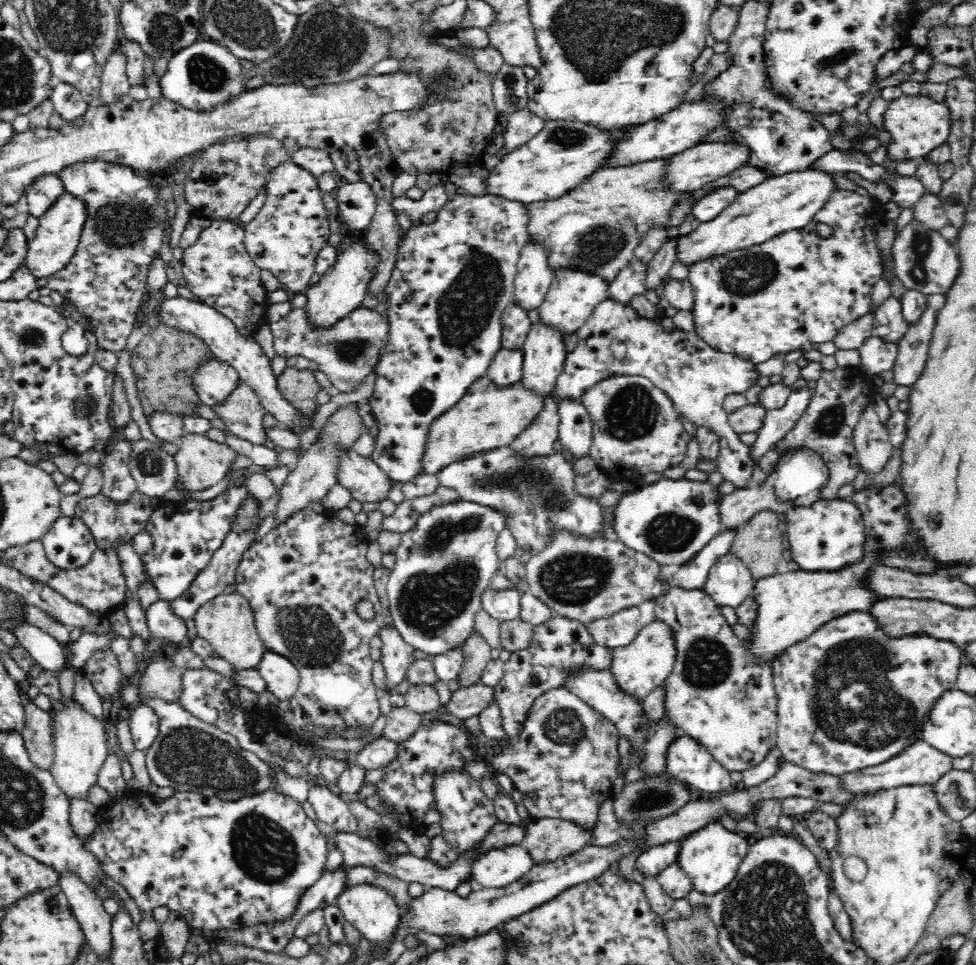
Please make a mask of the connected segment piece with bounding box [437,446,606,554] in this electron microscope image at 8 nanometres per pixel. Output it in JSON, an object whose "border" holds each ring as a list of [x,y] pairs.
{"border":[[[509,446],[458,459],[458,462],[451,462],[437,472],[440,486],[456,489],[466,501],[495,506],[508,514],[506,527],[512,529],[518,547],[531,550],[530,554],[541,551],[549,536],[558,529],[588,537],[606,532],[603,508],[598,504],[598,498],[586,498],[574,492],[576,476],[572,463],[561,455],[558,448],[546,457],[520,458]]]}

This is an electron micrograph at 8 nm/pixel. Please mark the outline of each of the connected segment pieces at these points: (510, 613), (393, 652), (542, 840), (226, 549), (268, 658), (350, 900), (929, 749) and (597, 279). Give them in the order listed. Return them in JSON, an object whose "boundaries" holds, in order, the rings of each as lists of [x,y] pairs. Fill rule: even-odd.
{"boundaries":[[[[488,588],[482,596],[482,608],[494,618],[510,621],[521,616],[520,592],[515,589],[493,590]]],[[[394,625],[384,626],[379,632],[383,642],[381,662],[386,674],[388,692],[392,692],[400,682],[404,682],[408,667],[416,660],[416,649],[400,635]]],[[[540,818],[536,820],[530,819],[527,834],[522,844],[527,848],[529,854],[533,856],[536,864],[538,864],[571,856],[581,852],[588,846],[593,846],[595,843],[595,827],[585,827],[580,823],[572,820],[563,820],[562,818]]],[[[248,492],[247,497],[238,505],[234,513],[234,518],[232,519],[228,534],[226,534],[226,538],[222,542],[222,546],[214,551],[208,566],[200,571],[200,574],[190,584],[190,588],[188,588],[188,592],[184,596],[170,601],[170,608],[175,613],[175,616],[180,616],[185,621],[191,622],[195,616],[195,612],[203,604],[224,593],[226,586],[230,586],[230,584],[236,582],[237,568],[240,561],[246,550],[253,545],[252,542],[256,540],[258,528],[264,522],[264,518],[260,516],[260,512],[262,512],[262,503]]],[[[265,649],[256,669],[277,699],[290,700],[294,696],[301,678],[299,670],[289,658]]],[[[358,885],[350,891],[344,891],[339,896],[336,904],[342,909],[344,917],[361,936],[371,942],[372,946],[392,946],[398,935],[398,928],[402,922],[403,912],[394,900],[392,893],[386,893],[382,888],[373,885]]],[[[919,740],[908,746],[906,750],[902,750],[892,760],[884,762],[884,764],[878,764],[878,766],[860,770],[860,772],[850,772],[850,774],[844,774],[844,776],[840,777],[844,781],[844,787],[856,793],[860,791],[880,790],[880,788],[886,790],[904,785],[933,785],[944,774],[952,770],[952,760],[954,760],[954,757],[932,747],[932,745],[924,740]]],[[[561,266],[554,269],[554,278],[544,302],[538,307],[540,319],[558,327],[565,335],[576,333],[601,302],[609,298],[609,282],[606,277],[582,270],[580,267]]]]}

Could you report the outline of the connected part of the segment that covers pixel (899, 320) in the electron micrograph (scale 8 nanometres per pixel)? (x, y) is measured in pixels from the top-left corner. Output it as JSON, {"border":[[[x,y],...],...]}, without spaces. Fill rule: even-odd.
{"border":[[[888,297],[877,307],[872,323],[872,336],[884,343],[900,345],[909,331],[909,322],[902,313],[900,298]]]}

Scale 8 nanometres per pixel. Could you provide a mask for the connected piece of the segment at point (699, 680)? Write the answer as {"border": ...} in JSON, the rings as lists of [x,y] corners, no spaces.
{"border":[[[670,588],[666,594],[657,595],[655,598],[656,621],[664,623],[671,630],[671,636],[674,641],[675,661],[673,669],[666,677],[661,688],[663,689],[663,709],[667,720],[680,733],[698,741],[700,745],[705,746],[708,752],[718,762],[724,765],[726,770],[734,772],[734,770],[744,772],[749,768],[754,768],[766,760],[766,756],[770,754],[770,750],[778,746],[778,693],[774,686],[774,665],[773,661],[756,657],[754,653],[750,653],[745,642],[738,638],[734,633],[733,626],[726,622],[726,618],[722,616],[721,606],[708,594],[704,589],[683,589]]]}

